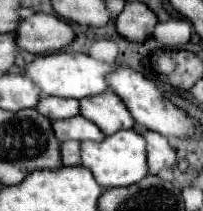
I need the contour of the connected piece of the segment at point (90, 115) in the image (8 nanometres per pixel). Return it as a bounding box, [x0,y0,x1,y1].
[81,91,135,135]

